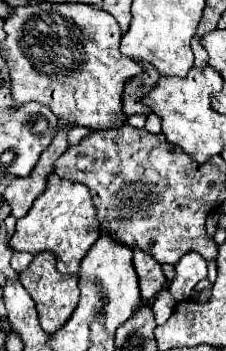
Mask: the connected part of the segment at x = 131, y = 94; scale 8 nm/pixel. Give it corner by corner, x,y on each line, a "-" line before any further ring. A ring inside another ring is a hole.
135,60
137,64
143,66
143,72
129,78
125,82
125,90
123,90
123,112
125,116
131,116
131,114
151,114
151,110
141,104
141,98
153,88
155,80
159,80
159,72
155,68
151,68
151,64
147,62
139,62

